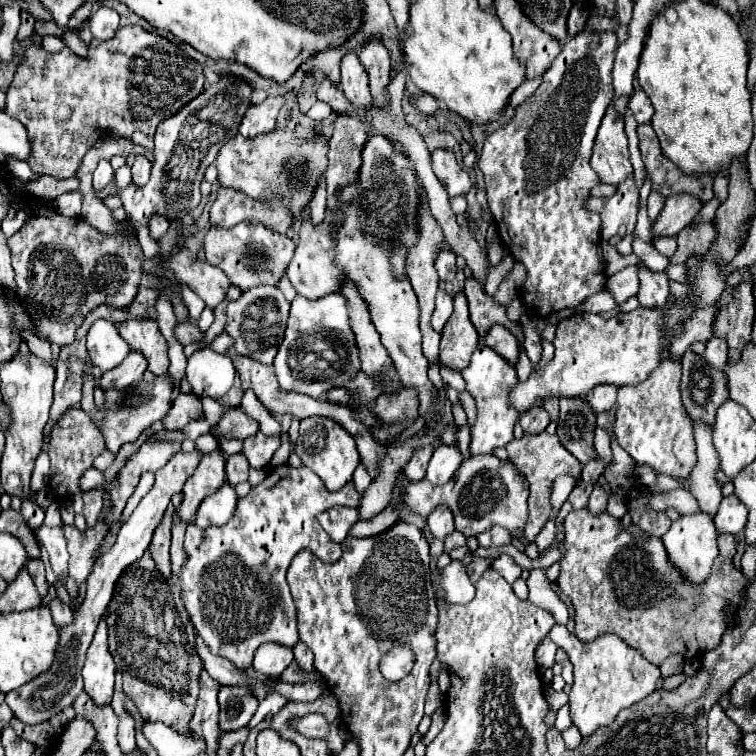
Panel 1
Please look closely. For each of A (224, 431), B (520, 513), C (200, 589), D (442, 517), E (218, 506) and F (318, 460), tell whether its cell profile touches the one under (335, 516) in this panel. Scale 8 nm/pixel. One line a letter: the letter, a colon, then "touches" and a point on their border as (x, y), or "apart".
A: apart
B: touches (351, 527)
C: touches (323, 527)
D: apart
E: apart
F: apart

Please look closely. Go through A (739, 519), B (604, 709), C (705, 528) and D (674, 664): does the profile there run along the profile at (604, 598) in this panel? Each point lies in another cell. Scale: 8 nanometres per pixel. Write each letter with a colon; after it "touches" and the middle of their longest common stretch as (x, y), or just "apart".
A: touches (727, 533)
B: touches (623, 640)
C: touches (678, 566)
D: touches (670, 656)

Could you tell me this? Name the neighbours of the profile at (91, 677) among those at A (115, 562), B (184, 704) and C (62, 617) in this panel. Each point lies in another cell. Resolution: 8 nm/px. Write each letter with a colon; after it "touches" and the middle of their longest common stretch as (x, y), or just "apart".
A: touches (81, 672)
B: touches (111, 652)
C: apart

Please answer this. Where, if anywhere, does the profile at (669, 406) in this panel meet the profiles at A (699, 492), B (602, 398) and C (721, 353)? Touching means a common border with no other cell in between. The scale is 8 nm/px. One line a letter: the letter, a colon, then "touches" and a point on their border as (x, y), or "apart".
A: touches (694, 464)
B: touches (616, 396)
C: apart

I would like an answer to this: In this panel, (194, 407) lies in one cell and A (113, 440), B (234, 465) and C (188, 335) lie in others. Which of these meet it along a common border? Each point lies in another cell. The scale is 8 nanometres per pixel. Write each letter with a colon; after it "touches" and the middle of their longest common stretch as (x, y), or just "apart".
A: touches (168, 410)
B: apart
C: apart

